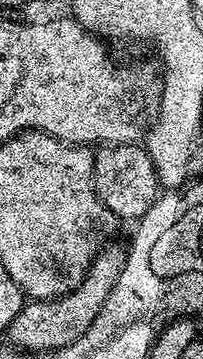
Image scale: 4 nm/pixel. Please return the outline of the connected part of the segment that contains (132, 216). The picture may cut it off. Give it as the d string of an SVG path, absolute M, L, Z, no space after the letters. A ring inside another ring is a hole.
M140 143L111 144L96 149L93 157L93 188L97 197L118 221L136 222L151 210L159 195L157 171L149 152Z

